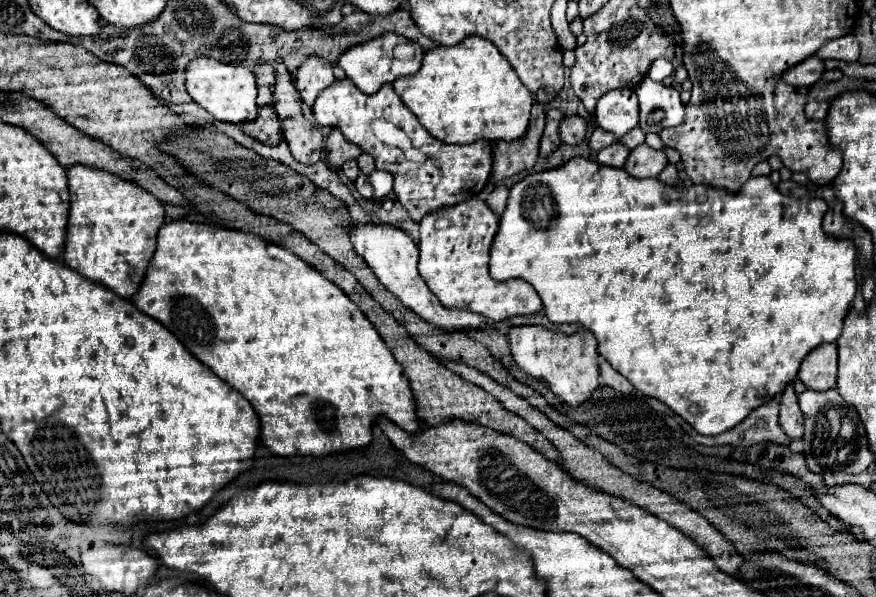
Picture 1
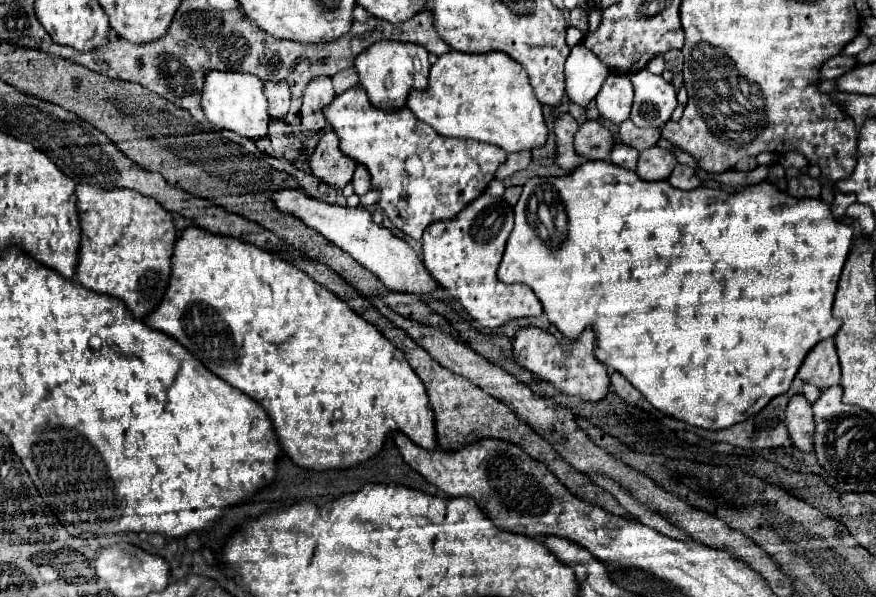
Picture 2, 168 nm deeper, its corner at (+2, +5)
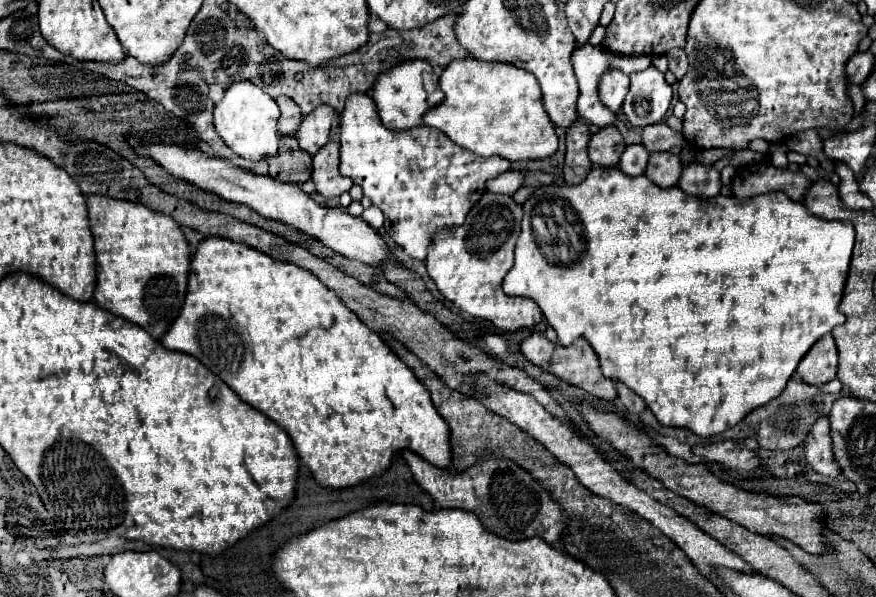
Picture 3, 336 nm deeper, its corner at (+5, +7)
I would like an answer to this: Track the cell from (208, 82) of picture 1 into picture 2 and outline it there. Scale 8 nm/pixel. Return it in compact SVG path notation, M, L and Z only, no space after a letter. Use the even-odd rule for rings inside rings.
M210 70L210 74L206 74L204 84L202 84L200 102L202 102L202 110L206 118L218 128L232 130L246 138L260 138L268 134L268 122L270 122L270 116L266 114L268 102L262 94L262 80L254 74Z

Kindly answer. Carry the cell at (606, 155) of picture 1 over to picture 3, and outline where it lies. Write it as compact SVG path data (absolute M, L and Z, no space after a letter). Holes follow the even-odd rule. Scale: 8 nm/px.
M631 144L623 152L619 160L619 168L629 176L641 176L645 174L647 160L649 160L649 150L643 144Z

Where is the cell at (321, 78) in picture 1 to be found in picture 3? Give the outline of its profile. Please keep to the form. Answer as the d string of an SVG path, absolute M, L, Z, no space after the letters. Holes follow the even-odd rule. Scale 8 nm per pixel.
M319 106L313 114L303 118L301 128L297 132L297 140L299 140L299 146L311 156L319 152L323 144L327 144L329 134L331 134L333 116L335 116L335 110L331 106L323 106L323 108Z

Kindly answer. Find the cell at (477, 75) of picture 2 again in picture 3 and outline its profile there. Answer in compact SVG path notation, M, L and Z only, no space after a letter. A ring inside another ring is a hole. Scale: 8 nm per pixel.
M453 60L443 70L439 88L445 92L445 100L425 114L425 122L463 148L479 156L501 156L509 162L543 160L557 152L559 140L545 112L539 82L529 72L501 62Z

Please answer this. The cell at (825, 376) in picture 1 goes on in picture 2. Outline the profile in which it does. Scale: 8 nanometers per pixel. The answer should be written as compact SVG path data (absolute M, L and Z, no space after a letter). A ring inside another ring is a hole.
M832 338L818 342L818 346L810 350L798 370L798 376L808 384L818 386L820 390L840 384L840 364Z

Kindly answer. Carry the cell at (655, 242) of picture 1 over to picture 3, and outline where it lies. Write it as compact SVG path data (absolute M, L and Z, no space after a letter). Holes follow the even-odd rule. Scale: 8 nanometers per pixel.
M599 168L599 172L589 172L589 176L577 186L539 186L533 196L523 204L523 210L525 216L521 222L521 236L515 248L515 266L503 280L505 294L535 300L551 328L557 332L561 346L571 346L579 336L585 336L585 340L599 356L603 374L611 380L623 382L637 396L641 396L663 426L687 428L697 436L705 438L725 432L727 428L741 422L751 410L777 398L801 358L809 352L809 348L823 334L845 322L845 316L839 312L839 302L843 298L855 242L853 224L841 220L823 220L811 214L803 204L789 200L783 192L769 192L751 200L735 200L733 196L715 196L711 200L703 200L697 196L687 196L677 186L659 188L657 184L647 180L647 176L633 178L623 174L619 168ZM531 216L541 216L541 220L547 224L547 244L553 236L553 248L543 246L543 240L539 240L537 244L537 238L543 234L532 231Z

